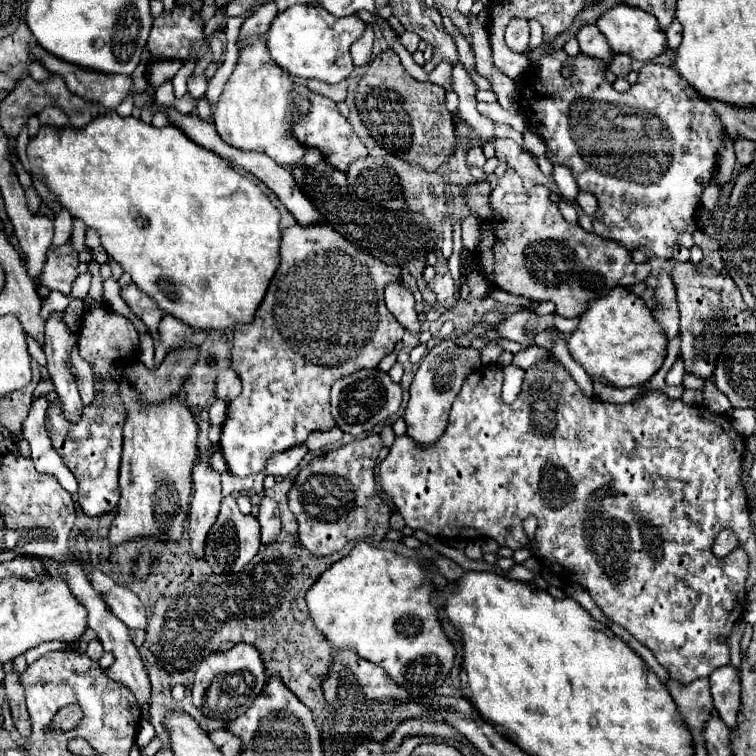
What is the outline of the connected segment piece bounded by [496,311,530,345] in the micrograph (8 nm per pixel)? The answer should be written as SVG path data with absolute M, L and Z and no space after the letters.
M522 311L522 313L514 313L510 315L504 323L500 323L500 327L496 329L502 337L510 339L510 341L518 341L518 343L524 343L526 345L526 335L524 335L524 327L530 319L530 313L528 311Z

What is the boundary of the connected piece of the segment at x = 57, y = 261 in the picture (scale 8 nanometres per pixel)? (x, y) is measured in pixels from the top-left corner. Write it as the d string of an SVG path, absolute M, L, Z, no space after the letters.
M66 241L58 249L50 247L46 253L46 263L42 273L38 275L40 285L48 287L50 291L60 291L66 297L72 291L74 279L80 275L78 273L78 253L72 247L72 241Z

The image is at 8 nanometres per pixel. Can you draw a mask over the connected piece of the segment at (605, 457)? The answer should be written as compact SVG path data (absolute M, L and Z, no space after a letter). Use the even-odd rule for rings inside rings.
M554 359L554 375L546 375L538 367L530 367L526 371L522 391L518 393L516 401L506 405L500 397L503 385L503 369L498 365L483 366L480 374L478 370L471 373L462 385L462 391L458 393L452 411L448 429L436 441L436 445L430 445L428 449L418 447L414 441L408 439L408 435L396 437L388 457L378 465L380 469L380 485L382 491L390 497L392 505L400 511L406 525L412 529L422 529L434 537L452 539L452 537L490 537L498 545L508 547L512 551L516 549L532 549L534 555L540 555L544 565L552 569L554 573L582 585L596 605L602 609L602 613L628 629L642 645L646 645L658 663L668 669L670 677L678 683L692 683L694 679L708 677L714 669L730 665L730 653L728 653L728 639L738 619L742 619L746 609L746 593L744 583L748 577L748 555L744 561L744 549L738 547L732 553L728 553L724 559L718 559L712 553L712 543L724 527L730 527L736 537L744 543L750 535L750 506L744 487L742 487L742 475L740 465L744 457L744 437L732 427L730 415L714 415L706 407L694 407L686 405L682 399L668 399L662 391L650 391L650 395L628 403L628 405L614 405L614 403L594 403L590 397L586 397L576 381L570 377L570 373L562 367L560 361ZM534 515L538 519L538 529L534 535L534 541L530 541L522 529L522 521Z

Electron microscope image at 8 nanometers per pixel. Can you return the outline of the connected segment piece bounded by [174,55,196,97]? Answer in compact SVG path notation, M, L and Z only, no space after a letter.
M190 55L188 57L190 61L178 71L178 75L174 77L174 95L176 97L184 97L186 93L188 93L188 89L186 89L186 79L188 79L188 75L192 73L192 69L194 69L194 65L196 65L196 57L194 55Z

